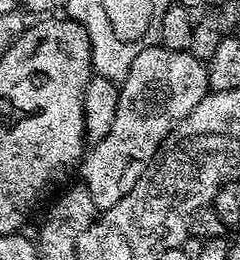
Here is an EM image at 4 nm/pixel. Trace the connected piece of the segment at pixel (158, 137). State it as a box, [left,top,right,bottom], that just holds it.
[83,43,210,211]

